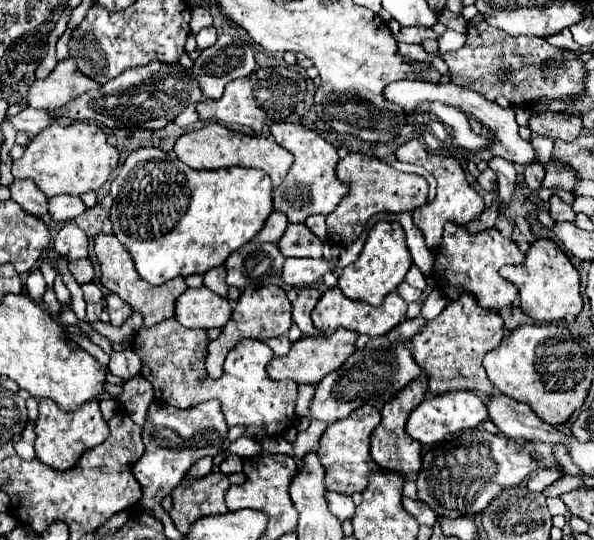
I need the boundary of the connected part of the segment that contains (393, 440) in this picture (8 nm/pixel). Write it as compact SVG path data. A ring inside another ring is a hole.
M417 380L415 384L409 384L403 392L399 392L399 396L395 396L395 400L387 402L381 410L381 424L371 436L371 456L373 456L373 460L381 468L387 468L389 472L399 472L405 478L413 478L421 468L421 444L405 432L405 422L407 422L409 414L423 402L423 398L425 398L423 386L425 384Z

